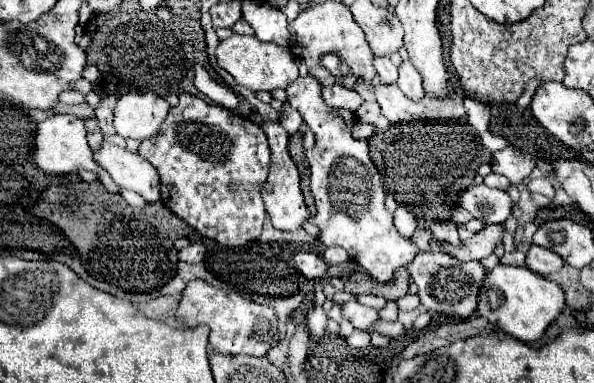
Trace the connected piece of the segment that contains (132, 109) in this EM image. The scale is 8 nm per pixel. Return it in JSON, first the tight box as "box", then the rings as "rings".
{"box":[114,93,170,141],"rings":[[[126,93],[116,103],[114,127],[124,139],[144,141],[160,129],[170,103],[154,93]]]}

